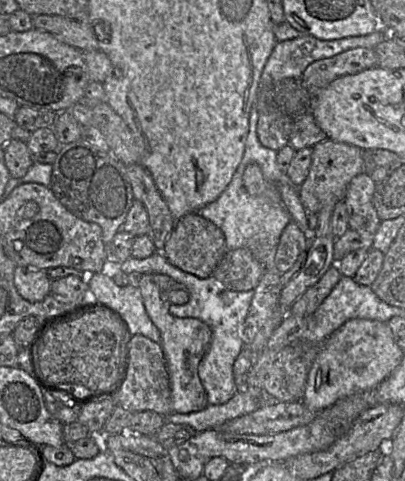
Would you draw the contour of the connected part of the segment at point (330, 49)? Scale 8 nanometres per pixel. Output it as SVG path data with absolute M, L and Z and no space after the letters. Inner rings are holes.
M378 28L371 34L365 36L354 36L335 40L321 40L311 35L303 35L295 39L277 41L261 74L258 97L264 98L267 104L273 107L279 107L282 112L297 120L304 114L310 111L312 112L314 96L310 94L302 80L303 72L311 63L357 47L374 49L386 38L387 33L385 30Z

